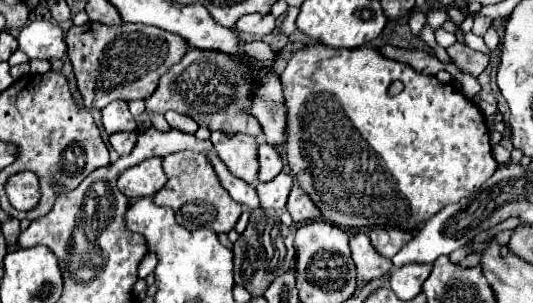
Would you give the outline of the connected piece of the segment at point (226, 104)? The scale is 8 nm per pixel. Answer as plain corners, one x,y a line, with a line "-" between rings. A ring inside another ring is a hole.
187,51
185,57
173,65
161,79
155,93
147,99
147,111
137,117
139,129
151,127
149,113
165,113
169,109
177,113
185,113
193,117
201,127
211,131
223,131
225,135
245,133
245,135
261,135
261,127
257,119
251,115
243,115
241,107
251,107
251,91
255,89
249,67
241,63
241,59
229,59
219,51
-
207,109
207,113
203,113

